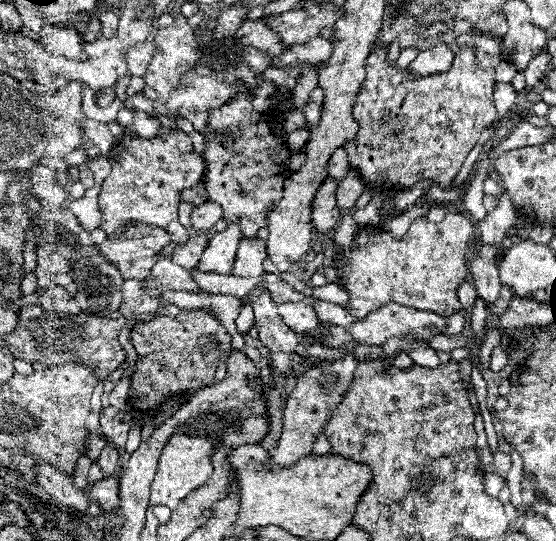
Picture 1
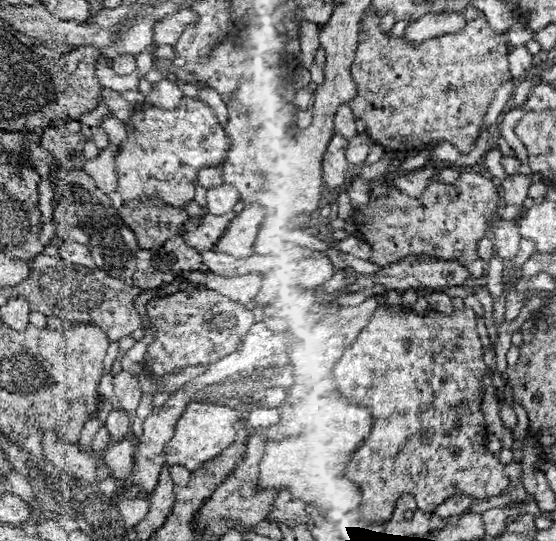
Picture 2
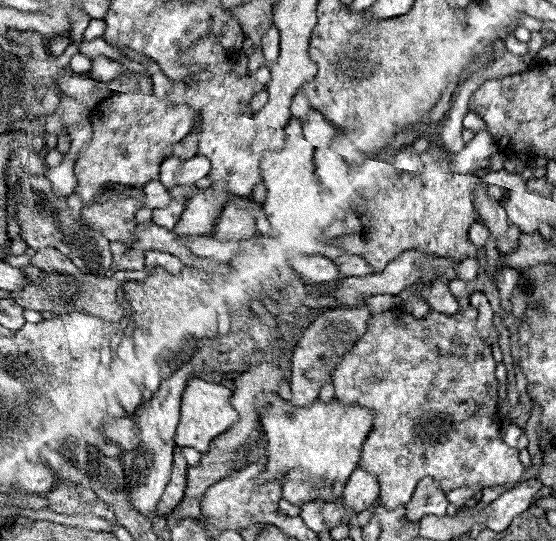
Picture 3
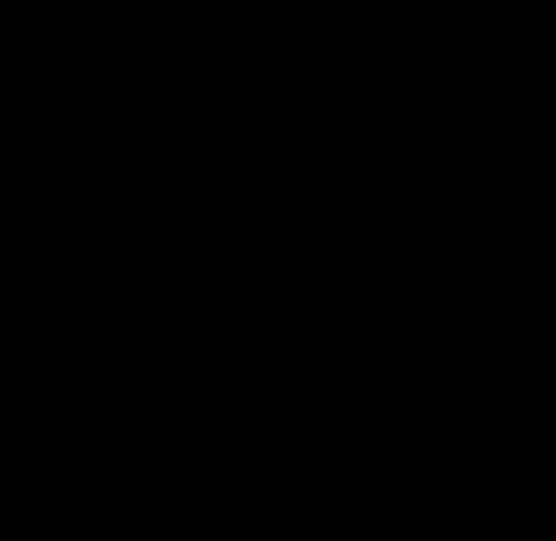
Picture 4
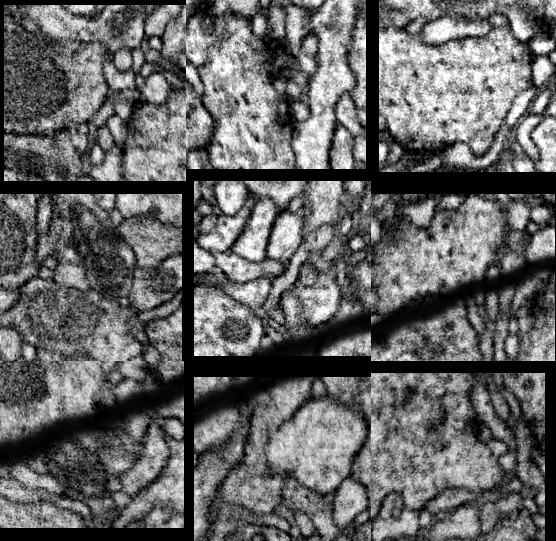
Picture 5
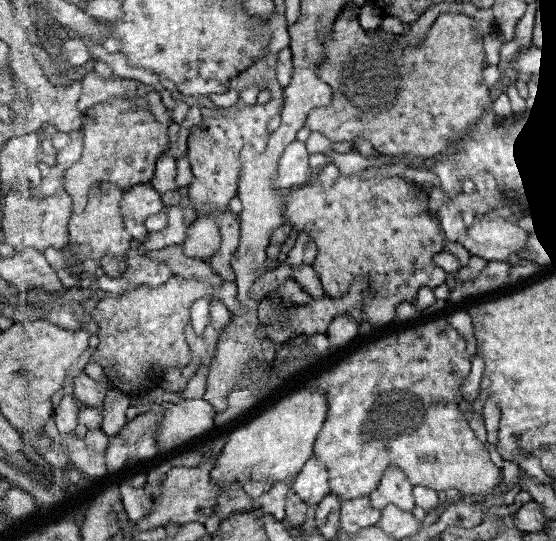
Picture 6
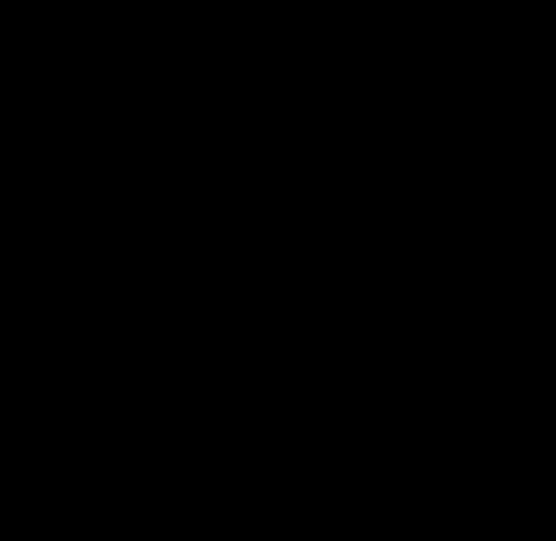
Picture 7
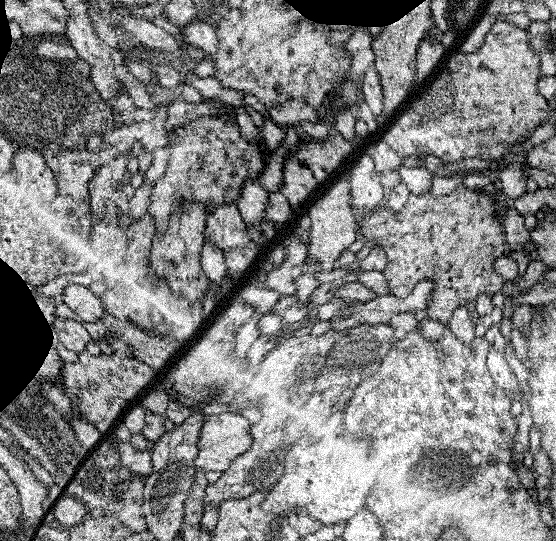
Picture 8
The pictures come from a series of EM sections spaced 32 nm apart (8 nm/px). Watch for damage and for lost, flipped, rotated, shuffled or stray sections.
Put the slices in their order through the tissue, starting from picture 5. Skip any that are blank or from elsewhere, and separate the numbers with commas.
5, 2, 1, 3, 8, 6

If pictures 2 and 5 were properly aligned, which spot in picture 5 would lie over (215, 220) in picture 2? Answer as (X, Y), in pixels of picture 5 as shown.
(228, 221)

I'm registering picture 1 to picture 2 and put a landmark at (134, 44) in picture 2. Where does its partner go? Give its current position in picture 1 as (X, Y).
(113, 76)

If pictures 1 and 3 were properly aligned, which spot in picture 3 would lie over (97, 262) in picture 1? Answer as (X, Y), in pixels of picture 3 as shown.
(80, 225)

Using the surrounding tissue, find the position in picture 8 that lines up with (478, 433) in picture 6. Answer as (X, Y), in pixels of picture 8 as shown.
(529, 492)

